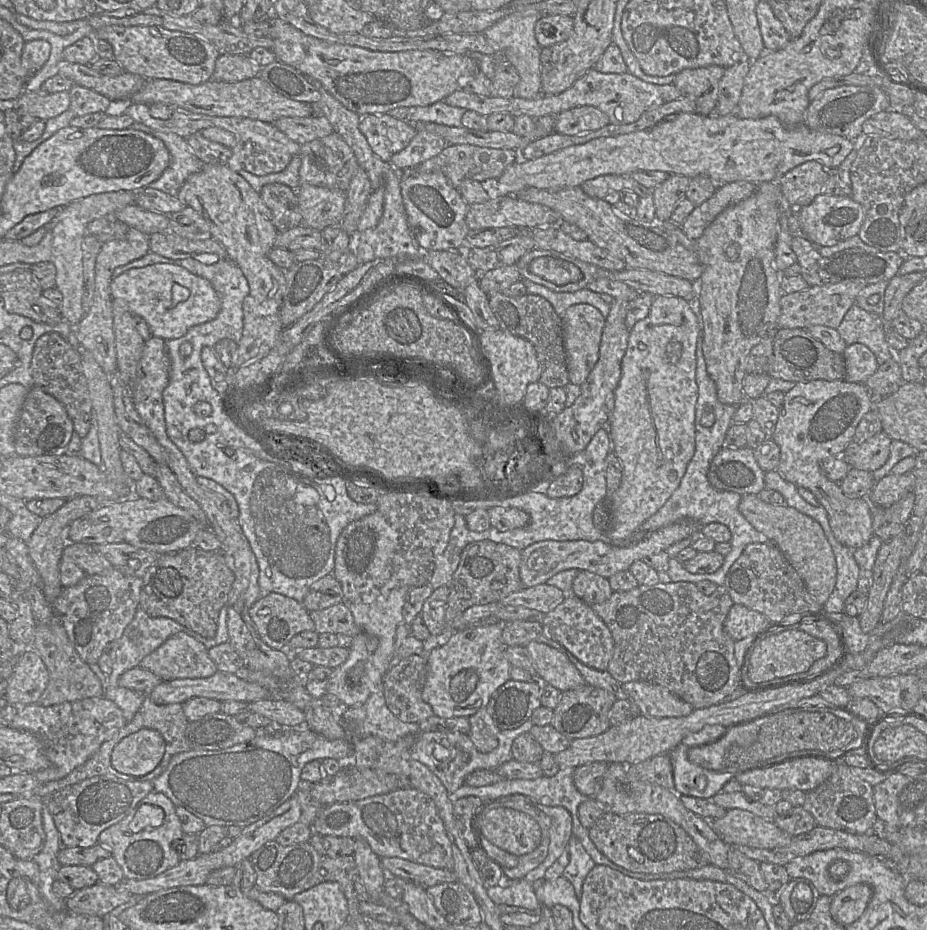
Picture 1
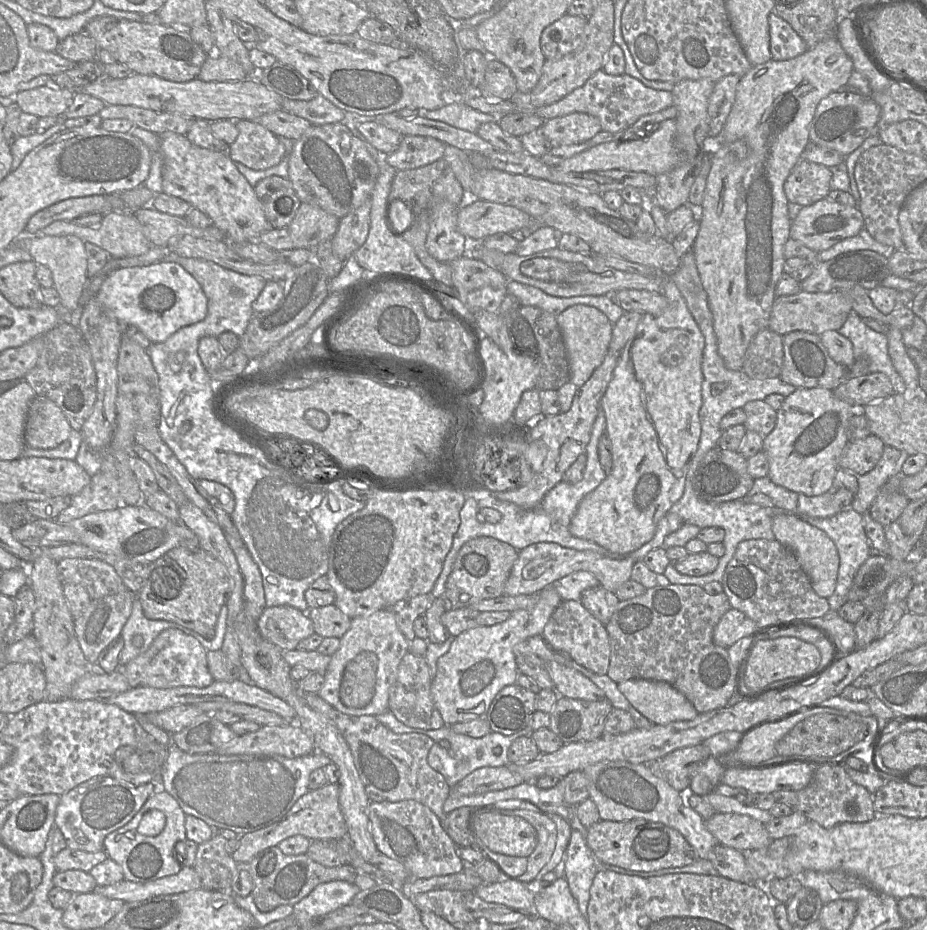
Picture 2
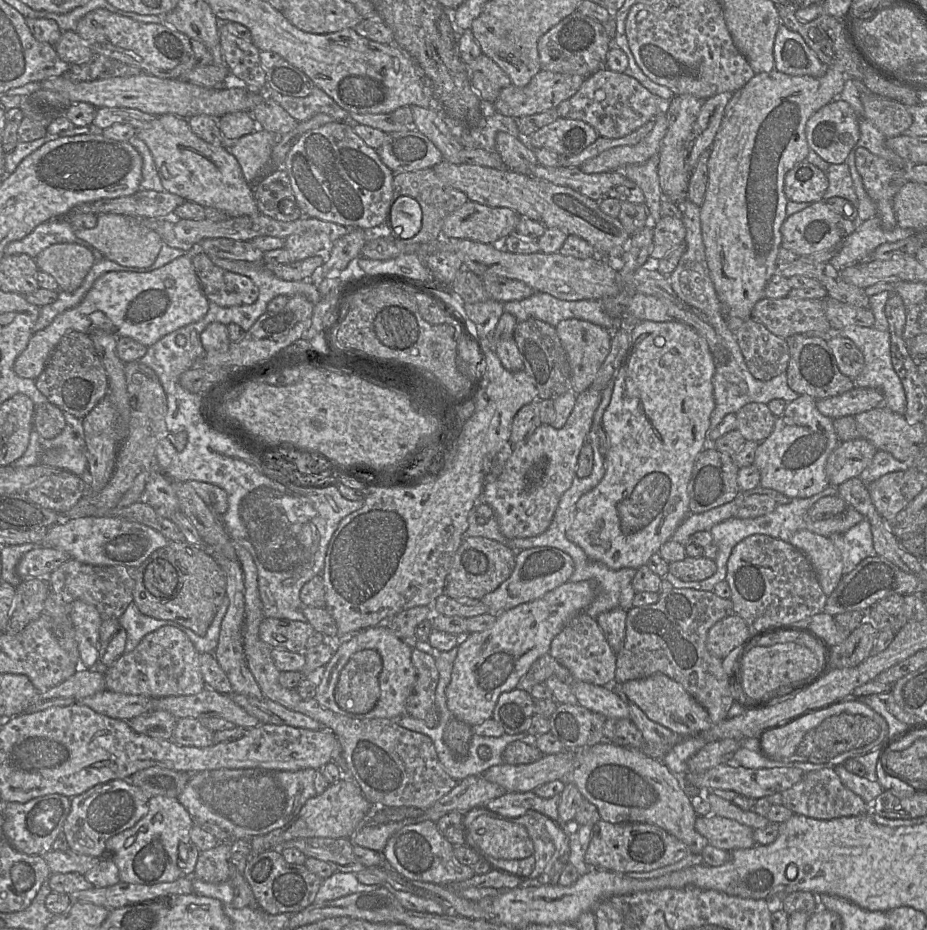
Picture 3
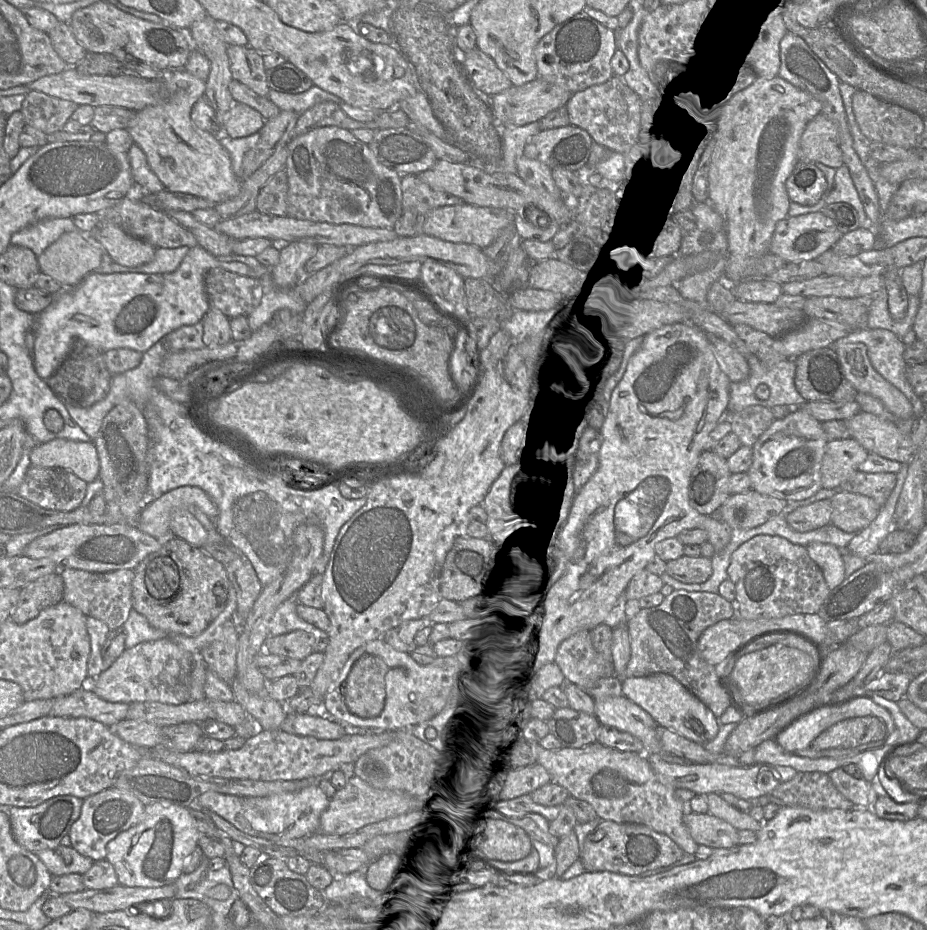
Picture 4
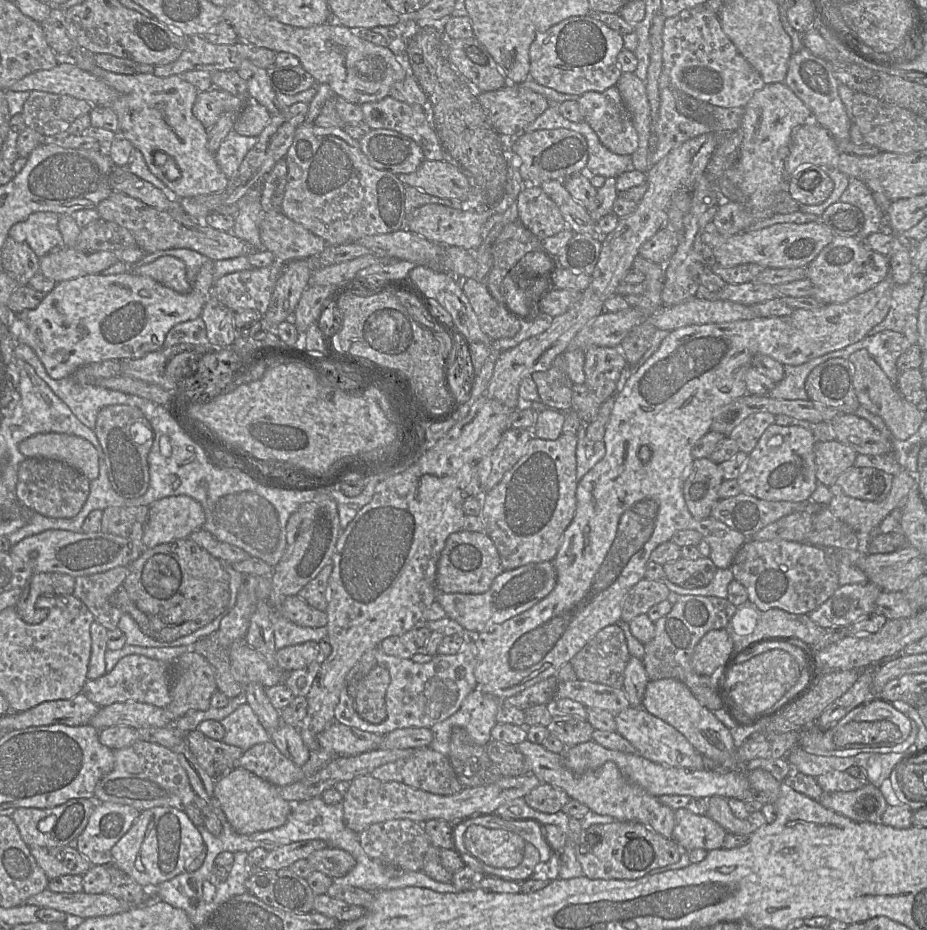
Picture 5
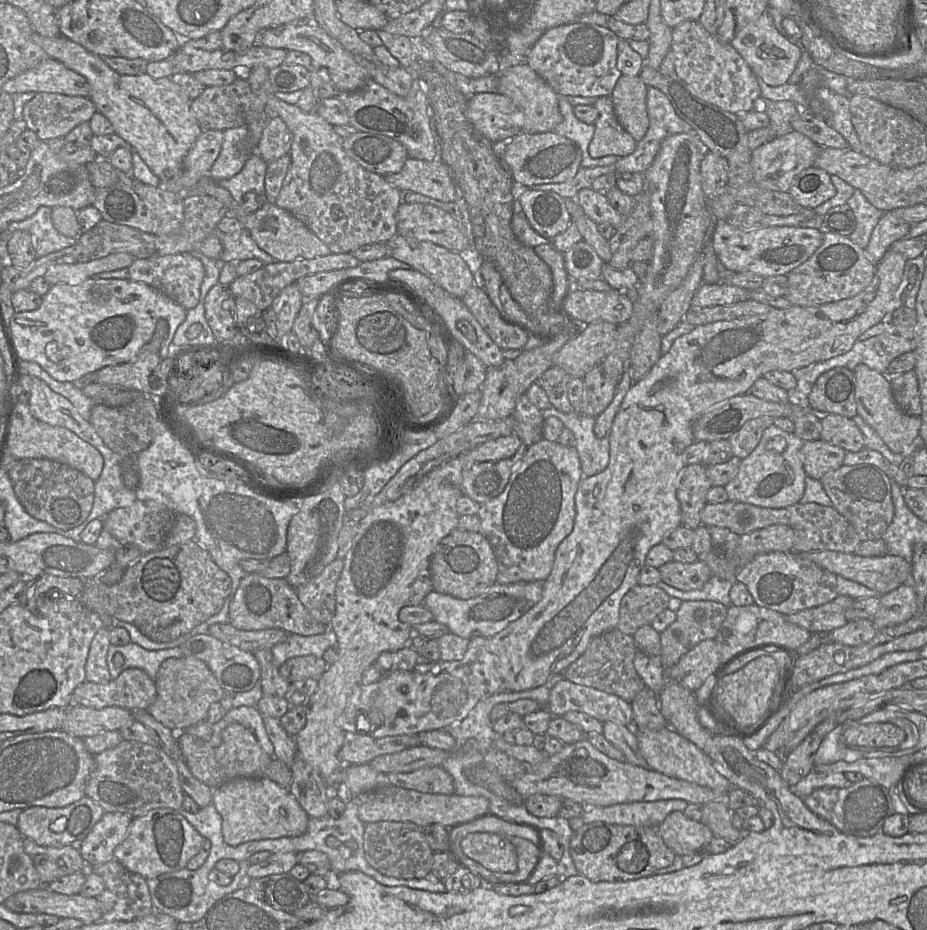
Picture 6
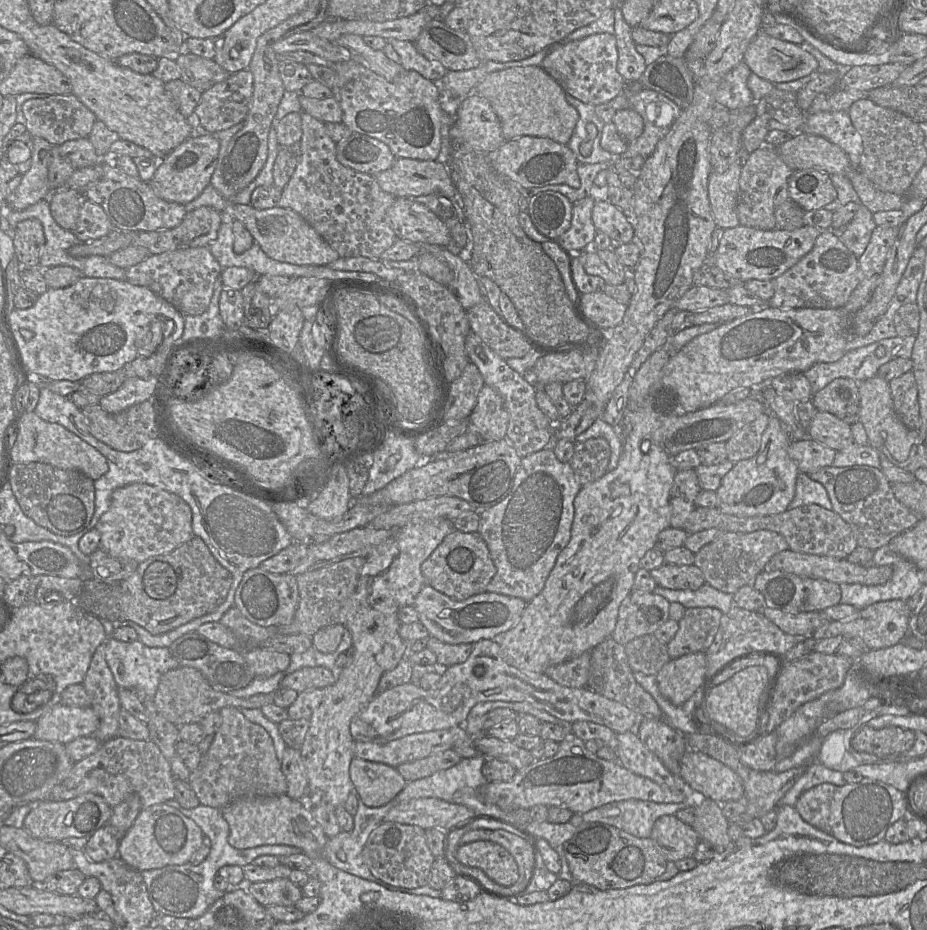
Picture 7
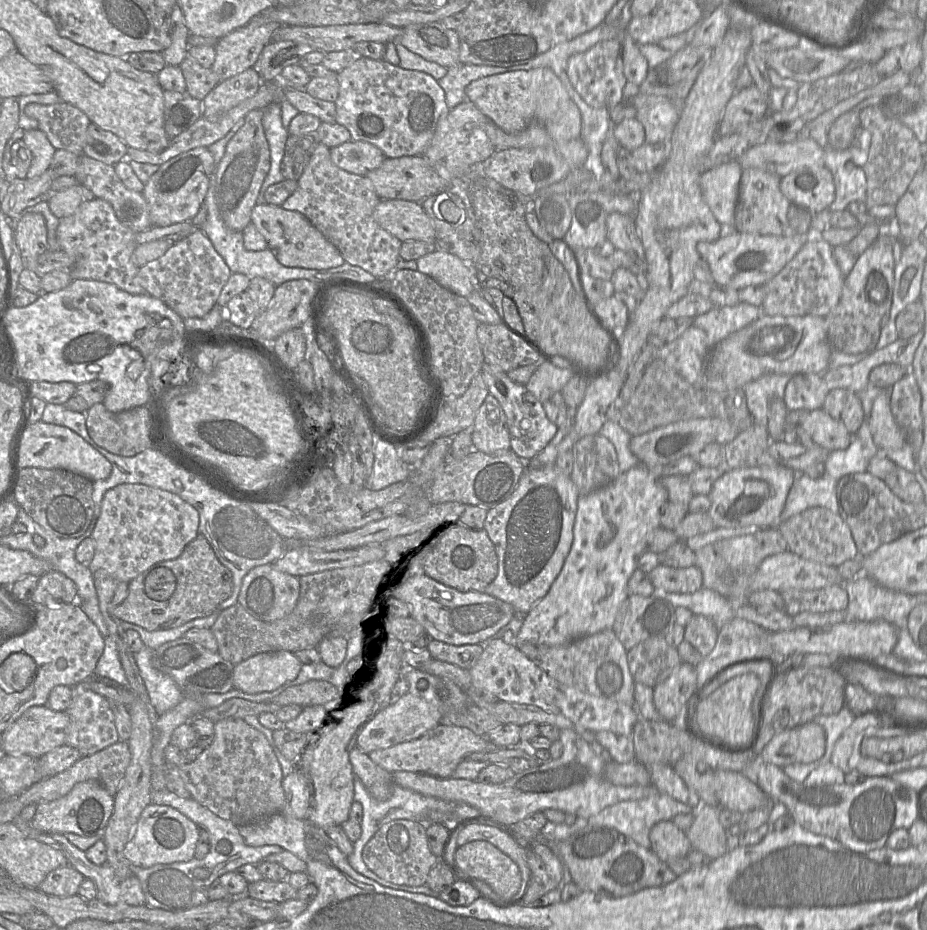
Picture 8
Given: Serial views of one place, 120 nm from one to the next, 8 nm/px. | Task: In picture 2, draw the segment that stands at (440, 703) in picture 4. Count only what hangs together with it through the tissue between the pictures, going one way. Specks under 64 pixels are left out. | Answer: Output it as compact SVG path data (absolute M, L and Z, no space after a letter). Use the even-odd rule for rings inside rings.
M396 608L381 609L369 615L353 618L349 629L340 638L340 646L337 651L331 655L330 663L324 672L324 683L318 692L318 695L323 700L338 711L354 716L376 716L388 710L389 689L396 679L398 666L403 656L408 652L410 643L398 628L395 609ZM365 650L376 653L378 657L375 694L370 703L363 708L348 707L342 703L339 695L343 672L347 663Z

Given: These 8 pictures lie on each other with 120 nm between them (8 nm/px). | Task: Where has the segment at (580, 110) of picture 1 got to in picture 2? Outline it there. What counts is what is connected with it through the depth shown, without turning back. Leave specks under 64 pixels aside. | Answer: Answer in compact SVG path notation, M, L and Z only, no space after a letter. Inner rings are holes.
M583 112L549 118L541 126L541 132L552 145L580 144L601 130L599 119Z

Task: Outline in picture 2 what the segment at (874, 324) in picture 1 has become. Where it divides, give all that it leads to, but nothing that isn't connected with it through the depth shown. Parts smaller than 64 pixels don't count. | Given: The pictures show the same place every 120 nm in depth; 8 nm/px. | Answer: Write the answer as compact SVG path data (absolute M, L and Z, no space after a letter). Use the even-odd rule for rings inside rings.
M855 312L849 314L838 331L851 341L855 360L860 357L868 358L869 373L884 373L890 379L895 393L903 394L906 391L905 383L894 368L888 354L887 334L868 327Z

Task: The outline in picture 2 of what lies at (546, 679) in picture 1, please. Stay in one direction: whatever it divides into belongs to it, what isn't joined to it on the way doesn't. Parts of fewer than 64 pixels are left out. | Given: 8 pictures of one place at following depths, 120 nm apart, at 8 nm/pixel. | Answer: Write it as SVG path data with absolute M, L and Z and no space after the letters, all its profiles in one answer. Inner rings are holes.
M556 661L546 663L547 671L559 696L586 701L605 698L605 693L579 671L563 666Z

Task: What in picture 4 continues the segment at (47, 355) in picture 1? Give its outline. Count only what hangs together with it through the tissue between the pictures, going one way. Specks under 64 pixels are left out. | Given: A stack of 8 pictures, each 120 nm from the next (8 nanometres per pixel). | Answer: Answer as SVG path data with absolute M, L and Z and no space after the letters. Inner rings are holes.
M77 339L68 356L45 381L63 403L68 403L75 407L89 407L102 400L110 388L112 374L106 367L104 353L104 351L85 341Z

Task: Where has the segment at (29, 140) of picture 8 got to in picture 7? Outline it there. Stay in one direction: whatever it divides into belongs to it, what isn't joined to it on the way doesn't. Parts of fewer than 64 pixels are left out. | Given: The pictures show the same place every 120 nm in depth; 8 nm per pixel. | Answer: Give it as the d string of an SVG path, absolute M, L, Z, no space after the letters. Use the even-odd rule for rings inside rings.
M33 137L31 166L22 176L17 190L11 195L8 191L8 209L24 210L40 200L48 199L55 191L51 190L48 180L51 148L47 140Z

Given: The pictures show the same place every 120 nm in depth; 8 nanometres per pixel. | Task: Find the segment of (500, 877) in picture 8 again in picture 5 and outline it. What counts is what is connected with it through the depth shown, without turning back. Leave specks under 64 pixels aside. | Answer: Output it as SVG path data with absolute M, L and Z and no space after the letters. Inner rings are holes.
M472 825L470 827L468 827L468 829L466 830L465 834L464 834L464 844L467 848L467 850L469 851L469 853L474 856L476 859L480 860L482 863L482 868L483 868L483 863L485 865L490 865L492 867L496 867L496 868L504 868L504 869L513 869L515 867L517 867L523 860L524 857L524 850L525 850L525 844L526 841L518 834L511 832L511 831L507 831L504 829L490 829L490 828L486 828L484 826L480 826L480 825Z

